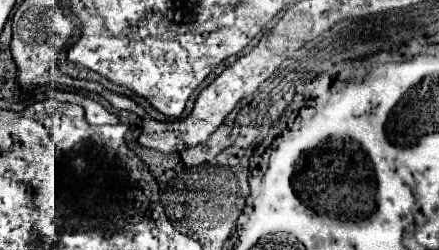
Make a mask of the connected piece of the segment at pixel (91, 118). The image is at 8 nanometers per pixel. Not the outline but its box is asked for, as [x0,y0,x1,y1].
[71,93,119,125]

